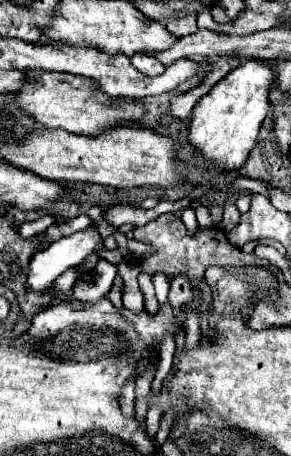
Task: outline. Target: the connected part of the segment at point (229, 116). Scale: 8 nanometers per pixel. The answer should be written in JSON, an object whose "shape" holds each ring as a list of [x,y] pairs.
{"shape":[[[250,58],[226,74],[226,78],[214,84],[212,90],[196,102],[190,116],[188,142],[202,154],[208,166],[216,166],[224,172],[244,166],[270,108],[268,86],[272,80],[274,70],[264,60]]]}

